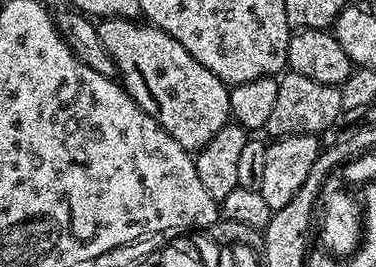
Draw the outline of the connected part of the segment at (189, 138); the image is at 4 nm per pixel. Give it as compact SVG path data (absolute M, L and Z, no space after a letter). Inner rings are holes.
M105 18L96 25L101 44L107 54L113 56L116 71L123 81L123 87L139 107L146 112L166 132L187 150L200 150L204 148L224 124L230 123L229 114L229 88L221 83L221 79L207 66L203 66L189 53L171 34L162 28L155 28L148 22L137 20L122 20L120 18Z

